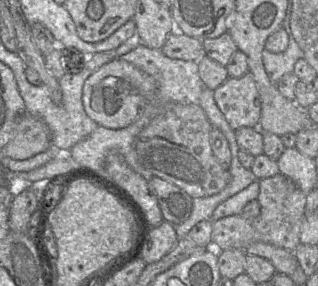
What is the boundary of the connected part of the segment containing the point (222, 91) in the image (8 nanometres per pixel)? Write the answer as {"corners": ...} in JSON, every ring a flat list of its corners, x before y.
{"corners":[[250,71,241,77,228,77,213,92,217,106,234,130,259,127,261,101]]}

